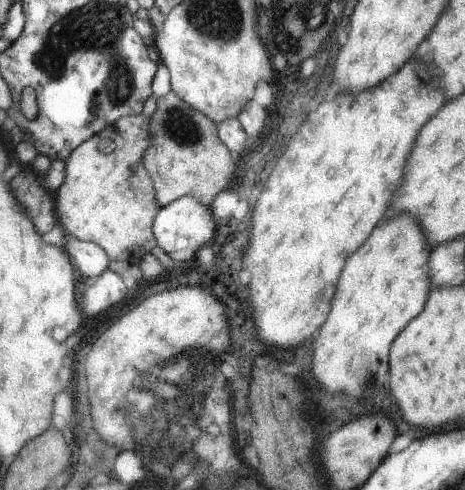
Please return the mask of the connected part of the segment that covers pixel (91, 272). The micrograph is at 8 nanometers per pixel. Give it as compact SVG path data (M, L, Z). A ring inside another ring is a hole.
M68 235L66 240L65 250L68 250L71 260L86 281L94 280L108 268L111 260L102 246L79 240L73 235Z

